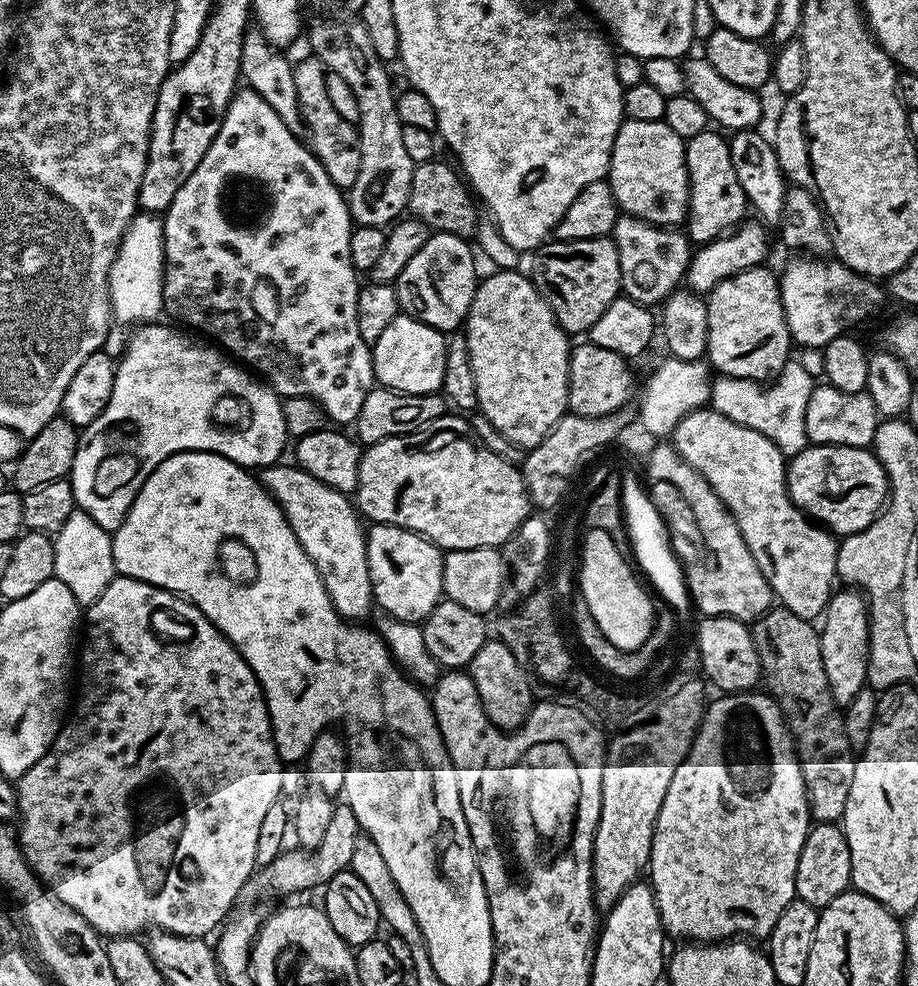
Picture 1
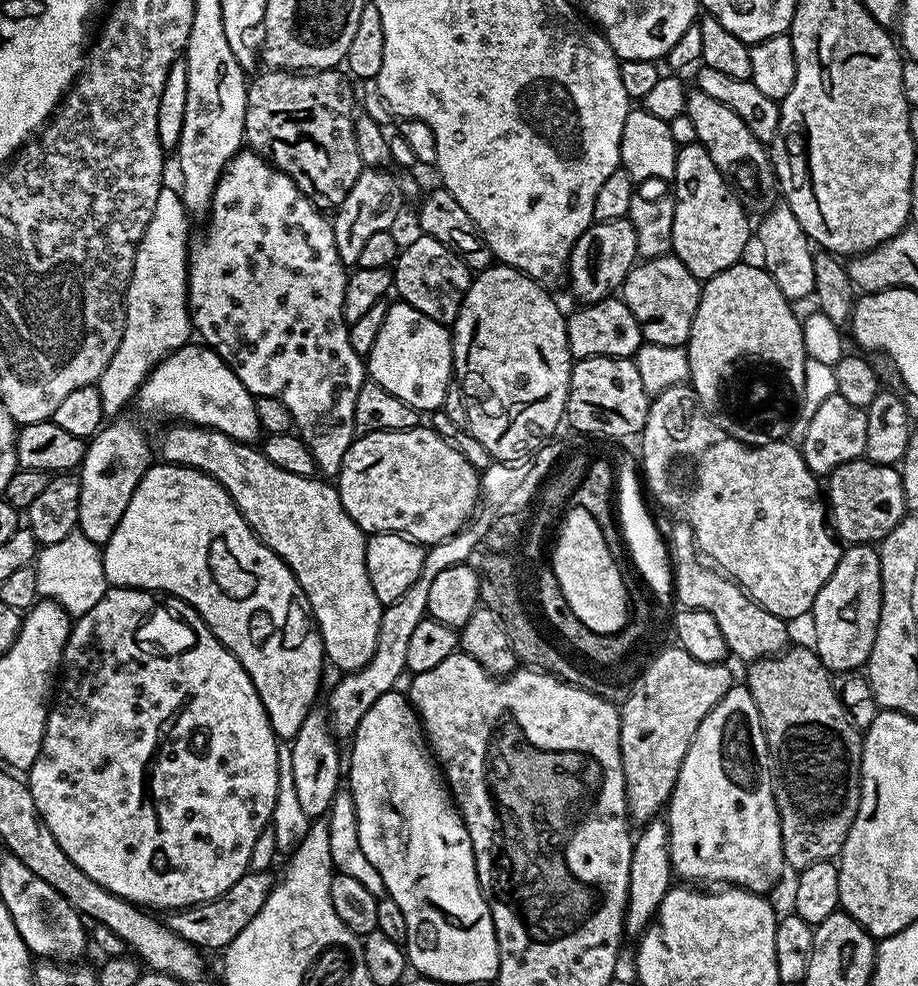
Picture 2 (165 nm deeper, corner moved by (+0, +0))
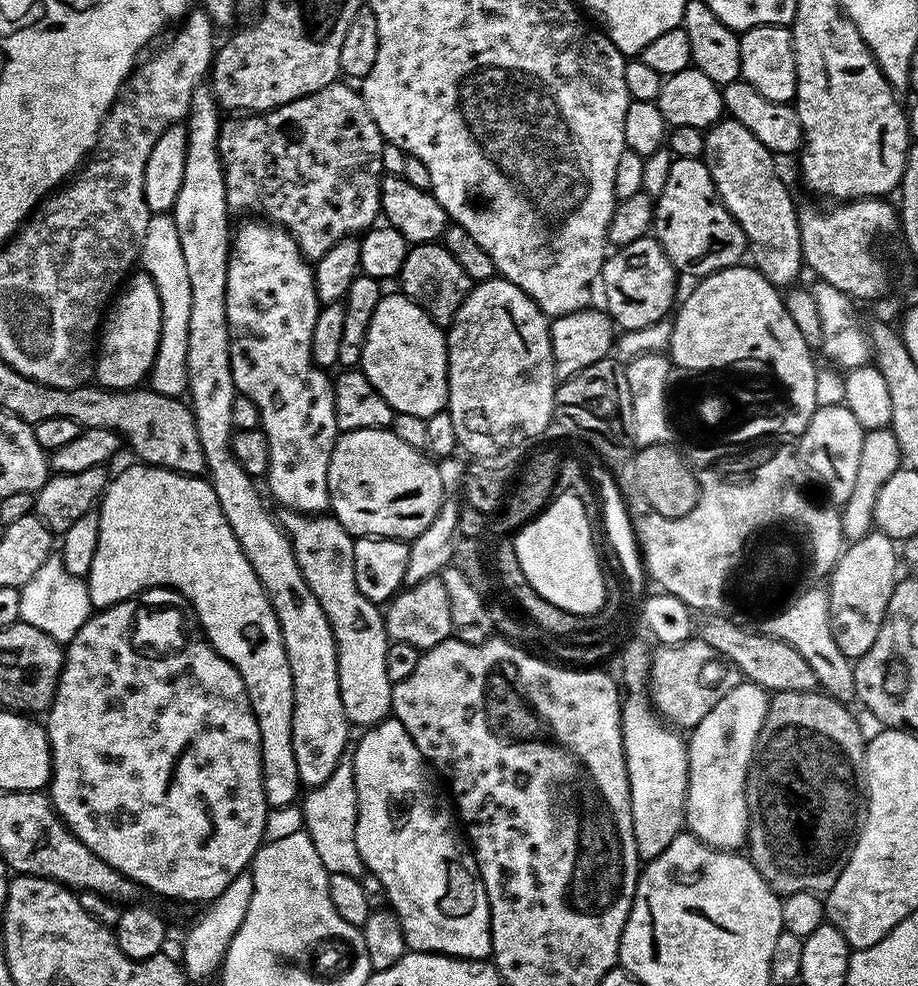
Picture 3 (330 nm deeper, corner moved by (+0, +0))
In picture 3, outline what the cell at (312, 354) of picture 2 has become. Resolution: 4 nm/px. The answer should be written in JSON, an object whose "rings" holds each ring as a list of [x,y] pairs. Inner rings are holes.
{"rings":[[[248,218],[230,240],[226,270],[226,318],[230,366],[236,391],[250,398],[260,411],[260,428],[268,443],[266,481],[281,509],[324,514],[330,508],[328,471],[338,429],[334,418],[333,377],[312,360],[314,322],[322,307],[316,296],[314,268],[300,253],[296,239],[286,229],[263,218]]]}

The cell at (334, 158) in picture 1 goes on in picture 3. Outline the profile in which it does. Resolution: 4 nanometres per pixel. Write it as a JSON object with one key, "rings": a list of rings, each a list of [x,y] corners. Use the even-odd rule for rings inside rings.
{"rings":[[[337,82],[335,84],[331,84],[330,86],[326,86],[322,90],[318,90],[314,94],[298,98],[294,102],[286,102],[282,106],[278,106],[277,108],[271,108],[269,112],[257,112],[255,114],[248,114],[240,119],[228,118],[225,119],[220,125],[220,141],[218,141],[218,143],[216,144],[216,148],[220,151],[220,164],[224,167],[224,185],[226,186],[226,198],[228,199],[229,209],[231,209],[233,213],[248,212],[244,214],[251,214],[253,217],[263,218],[273,224],[280,225],[281,228],[286,229],[286,231],[288,231],[288,233],[290,233],[292,237],[296,239],[296,244],[298,245],[298,247],[300,247],[300,253],[302,253],[302,255],[304,255],[304,259],[309,262],[315,262],[317,260],[320,260],[326,254],[326,250],[330,250],[330,246],[334,246],[335,244],[337,244],[337,242],[339,242],[339,240],[347,240],[349,238],[355,237],[357,234],[363,233],[365,230],[373,227],[373,225],[377,223],[378,217],[381,215],[380,182],[382,177],[385,175],[384,167],[382,166],[382,150],[384,149],[386,141],[384,135],[378,130],[378,126],[374,122],[374,118],[372,117],[372,115],[370,114],[370,110],[366,106],[363,95],[361,95],[361,93],[357,91],[357,89],[355,92],[355,90],[351,88],[351,86],[353,87],[351,83],[348,84],[343,84],[343,82]]]}

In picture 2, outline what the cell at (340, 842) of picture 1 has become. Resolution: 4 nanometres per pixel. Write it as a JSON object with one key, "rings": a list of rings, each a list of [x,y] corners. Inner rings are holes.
{"rings":[[[247,871],[230,890],[226,890],[218,898],[207,900],[201,904],[191,904],[188,908],[172,910],[167,913],[166,923],[174,934],[178,934],[186,942],[193,944],[195,948],[207,950],[217,948],[223,950],[228,947],[246,926],[264,909],[266,898],[272,893],[274,876],[271,871],[254,872]]]}

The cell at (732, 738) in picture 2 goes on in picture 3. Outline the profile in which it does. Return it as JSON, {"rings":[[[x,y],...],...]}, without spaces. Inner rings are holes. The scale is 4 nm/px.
{"rings":[[[741,682],[687,737],[688,793],[684,823],[687,831],[712,848],[740,850],[745,847],[748,839],[746,778],[756,739],[768,713],[769,699],[769,693],[757,684]]]}

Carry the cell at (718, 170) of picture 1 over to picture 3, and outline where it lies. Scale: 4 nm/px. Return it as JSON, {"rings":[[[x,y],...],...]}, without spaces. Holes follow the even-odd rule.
{"rings":[[[673,159],[670,175],[666,178],[666,186],[662,186],[662,194],[654,200],[654,238],[662,246],[668,260],[676,268],[677,273],[695,278],[703,278],[711,272],[720,272],[723,268],[734,268],[745,259],[748,239],[744,236],[742,226],[728,212],[728,207],[720,200],[716,184],[710,178],[710,170],[703,159]]]}

